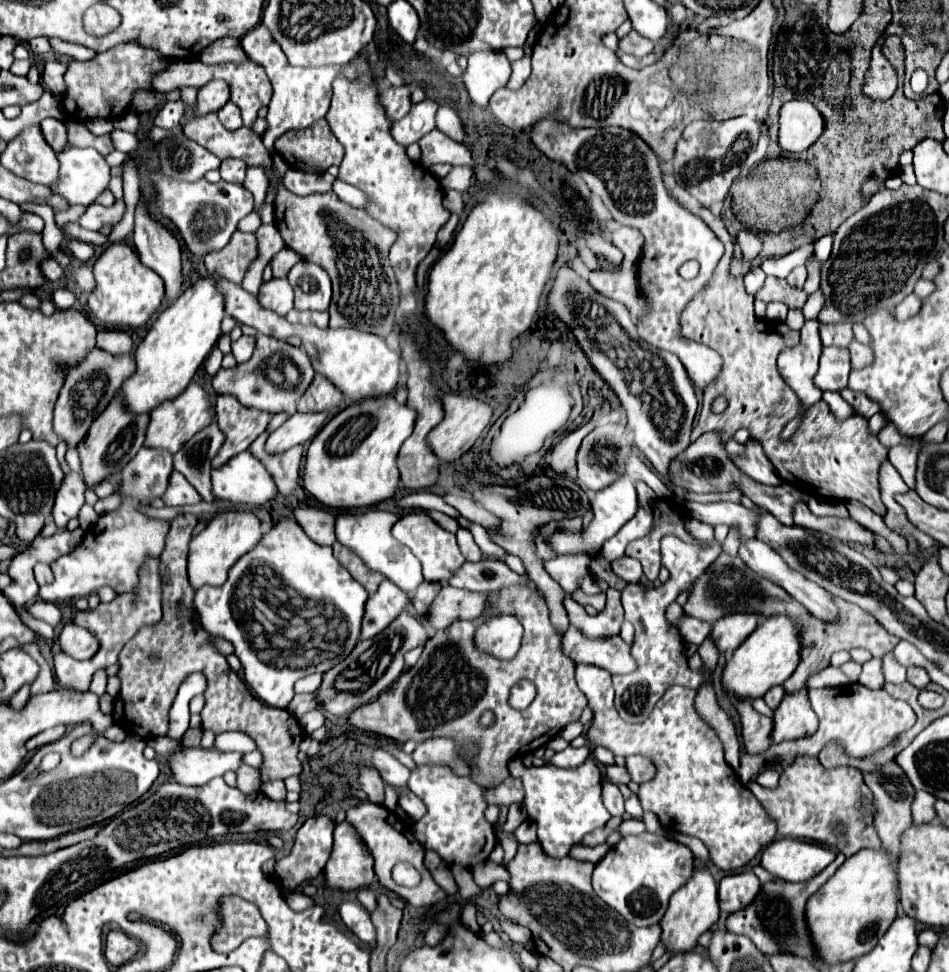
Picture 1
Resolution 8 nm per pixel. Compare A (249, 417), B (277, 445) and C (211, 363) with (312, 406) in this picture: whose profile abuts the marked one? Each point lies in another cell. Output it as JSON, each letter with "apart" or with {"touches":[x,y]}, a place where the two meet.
{"A":"apart","B":{"touches":[313,412]},"C":"apart"}

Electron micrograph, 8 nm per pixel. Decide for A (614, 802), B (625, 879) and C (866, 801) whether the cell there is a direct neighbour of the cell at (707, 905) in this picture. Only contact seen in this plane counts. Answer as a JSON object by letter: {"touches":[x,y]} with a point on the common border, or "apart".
{"A":"apart","B":{"touches":[673,892]},"C":"apart"}

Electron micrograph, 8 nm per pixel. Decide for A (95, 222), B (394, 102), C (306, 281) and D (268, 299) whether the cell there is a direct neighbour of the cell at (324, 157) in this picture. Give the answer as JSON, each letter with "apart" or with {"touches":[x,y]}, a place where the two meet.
{"A":"apart","B":"apart","C":"apart","D":"apart"}

